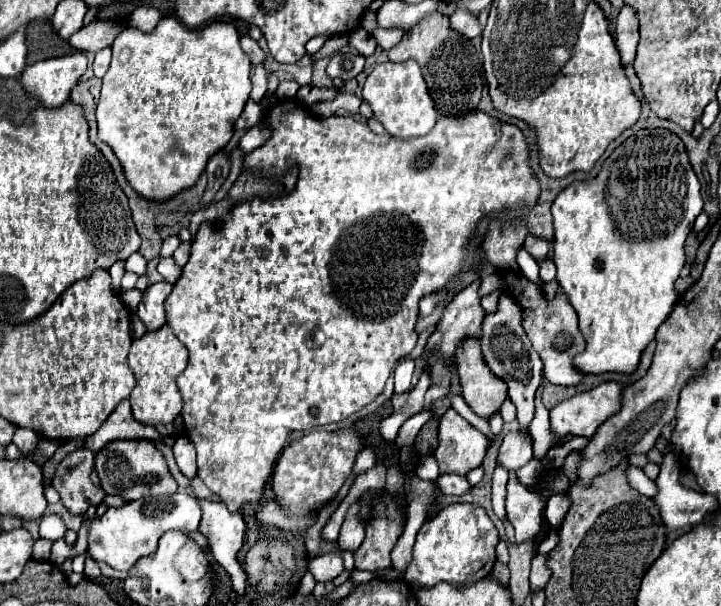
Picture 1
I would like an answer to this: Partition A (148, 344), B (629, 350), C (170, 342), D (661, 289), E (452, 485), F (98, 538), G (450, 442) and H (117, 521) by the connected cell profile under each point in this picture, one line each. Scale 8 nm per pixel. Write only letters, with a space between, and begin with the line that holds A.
A C
B D
E
F H
G

